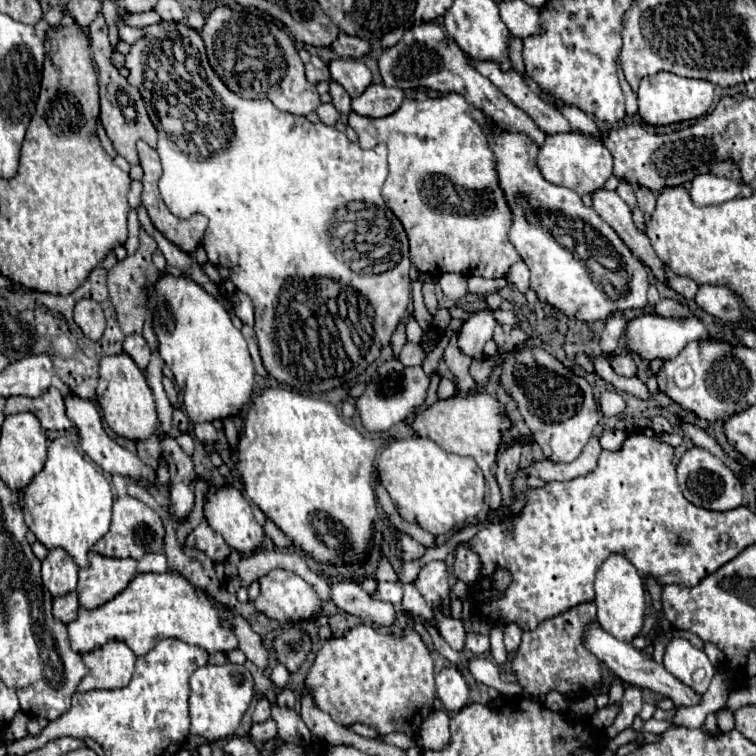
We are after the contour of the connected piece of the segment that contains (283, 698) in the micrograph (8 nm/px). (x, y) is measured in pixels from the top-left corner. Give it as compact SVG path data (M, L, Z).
M284 688L277 696L276 703L279 706L285 706L288 708L293 708L296 703L296 696L294 692L288 688Z

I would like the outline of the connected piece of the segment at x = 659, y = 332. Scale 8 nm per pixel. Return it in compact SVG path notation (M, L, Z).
M642 314L636 316L628 322L628 348L634 354L640 354L646 360L654 360L654 358L662 358L662 360L670 360L674 356L678 356L678 352L690 342L690 340L698 340L698 338L708 338L708 328L702 324L702 320L698 318L686 318L686 320L676 320L676 318L662 318L662 316L650 316L650 314Z

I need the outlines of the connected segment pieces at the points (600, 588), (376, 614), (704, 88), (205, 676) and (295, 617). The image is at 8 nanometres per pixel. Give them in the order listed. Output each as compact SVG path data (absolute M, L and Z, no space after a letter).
M612 554L598 568L594 588L596 588L596 600L594 600L594 604L598 606L598 624L608 634L612 634L618 640L624 640L624 642L634 640L640 634L642 626L644 626L644 610L646 610L644 582L638 576L636 568L624 556Z
M330 584L330 602L342 612L360 616L368 622L390 626L396 620L394 606L390 602L372 600L358 584Z
M658 72L658 74L646 76L640 82L640 88L636 94L638 94L638 114L642 116L642 122L652 126L666 126L666 124L704 116L712 104L714 84L706 80L682 78L672 72Z
M222 664L198 668L190 678L190 734L206 740L224 740L234 736L244 712L254 696L252 674L244 666Z
M274 568L260 580L260 596L254 606L278 622L298 622L314 618L320 610L320 598L298 574Z

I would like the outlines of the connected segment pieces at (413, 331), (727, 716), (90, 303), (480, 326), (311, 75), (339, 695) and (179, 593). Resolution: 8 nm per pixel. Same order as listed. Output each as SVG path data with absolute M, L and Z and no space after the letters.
M411 314L406 323L407 341L412 343L420 343L422 335L423 335L423 330L417 323L414 316L412 316Z
M726 706L718 710L716 720L718 720L718 728L720 728L722 732L728 732L728 730L734 728L734 716L732 716L732 712L730 712Z
M84 298L76 304L74 320L82 328L82 332L92 340L100 340L100 336L106 328L104 310L100 308L100 304L96 300L90 300L90 298Z
M478 310L474 312L464 324L462 324L462 330L460 330L460 336L458 336L458 346L464 354L472 356L472 358L478 358L482 356L482 348L484 348L484 342L488 342L494 334L494 328L496 328L496 318L492 316L492 310Z
M312 56L310 62L306 64L306 78L308 78L312 84L318 84L318 82L322 82L322 80L330 80L328 66L326 66L318 56Z
M358 624L350 628L346 634L326 640L326 644L318 650L306 674L304 690L312 694L316 708L330 714L332 720L336 720L342 726L360 722L368 724L378 734L406 732L416 736L422 722L430 716L436 698L434 658L430 656L430 650L422 642L420 634L412 628L404 628L398 636L394 636L394 634L380 634L370 624Z
M164 572L164 574L136 574L132 578L132 582L120 592L116 594L112 600L108 600L106 604L94 608L94 610L86 610L80 608L78 610L78 618L68 624L68 636L70 636L70 644L74 652L86 654L92 650L102 648L108 640L122 640L124 644L128 644L128 648L136 654L136 656L144 656L148 650L152 650L156 646L158 640L162 638L178 638L186 644L192 646L200 646L206 648L210 654L212 652L228 652L232 648L238 646L236 636L230 628L222 626L220 622L220 614L216 612L210 596L196 588L194 584L190 584L180 572Z

